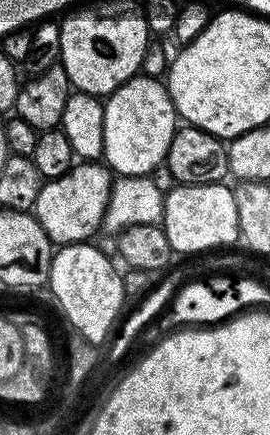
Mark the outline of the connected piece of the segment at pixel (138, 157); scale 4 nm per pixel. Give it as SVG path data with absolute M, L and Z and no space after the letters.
M135 75L104 101L104 161L115 174L141 177L166 159L174 138L176 114L170 93L161 80Z

